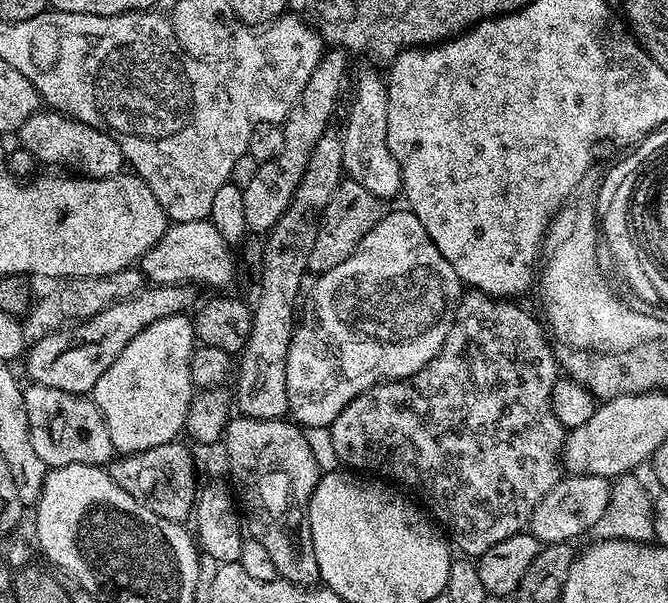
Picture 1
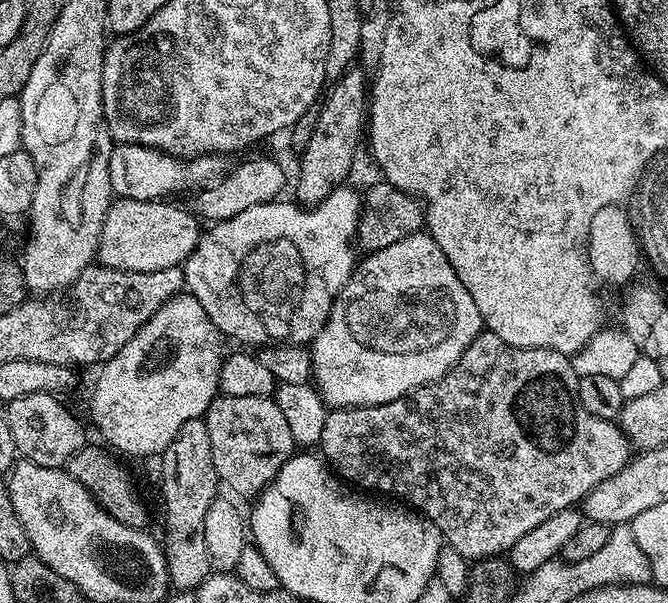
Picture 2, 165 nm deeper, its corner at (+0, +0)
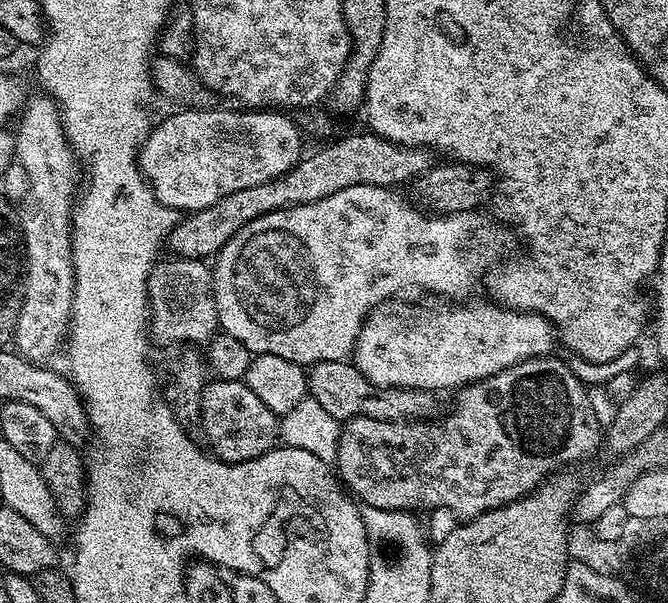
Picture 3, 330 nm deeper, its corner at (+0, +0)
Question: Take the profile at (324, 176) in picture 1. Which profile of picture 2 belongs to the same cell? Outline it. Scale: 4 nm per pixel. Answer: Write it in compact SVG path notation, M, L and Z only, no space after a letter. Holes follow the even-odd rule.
M353 66L339 78L331 81L315 113L316 121L310 134L310 142L306 142L306 146L299 153L300 181L296 184L295 199L301 205L321 204L336 188L347 181L344 179L352 172L352 163L356 160L356 147L362 144L370 107L370 80L369 77L364 77L364 73L366 72L363 67Z

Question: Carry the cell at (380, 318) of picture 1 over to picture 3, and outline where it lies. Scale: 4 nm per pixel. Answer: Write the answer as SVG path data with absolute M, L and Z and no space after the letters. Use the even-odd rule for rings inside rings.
M397 298L374 308L364 320L356 339L355 366L379 388L417 388L433 394L439 393L439 388L459 390L466 384L484 380L532 356L551 356L558 348L556 329L547 318L536 312L514 312L491 303L467 308L464 302L436 302L433 308L423 308L420 304L404 302Z

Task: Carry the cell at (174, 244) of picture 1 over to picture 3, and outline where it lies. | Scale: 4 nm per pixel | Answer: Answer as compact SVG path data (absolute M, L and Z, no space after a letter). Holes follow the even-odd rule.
M346 186L346 190L338 190L338 194L330 194L330 198L322 198L318 202L299 204L293 208L274 210L270 214L262 214L262 218L254 218L222 250L214 257L212 268L212 293L216 299L216 309L220 319L220 328L229 337L242 342L252 354L278 354L278 358L286 358L301 366L311 366L327 360L348 360L353 355L356 339L366 317L382 303L403 297L403 292L433 292L436 298L464 298L464 295L476 284L476 263L487 244L499 238L500 232L488 224L480 224L476 214L467 212L429 214L421 210L415 203L403 200L399 191L378 186Z

